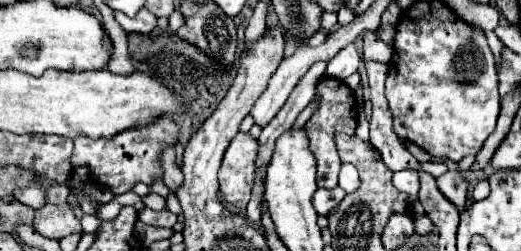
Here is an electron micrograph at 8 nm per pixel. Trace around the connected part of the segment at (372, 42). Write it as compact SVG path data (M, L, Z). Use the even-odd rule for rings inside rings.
M366 32L362 40L364 40L364 44L362 44L362 58L364 58L364 62L376 60L376 62L388 64L390 56L392 56L392 46L384 44L382 40L378 40L374 32Z

